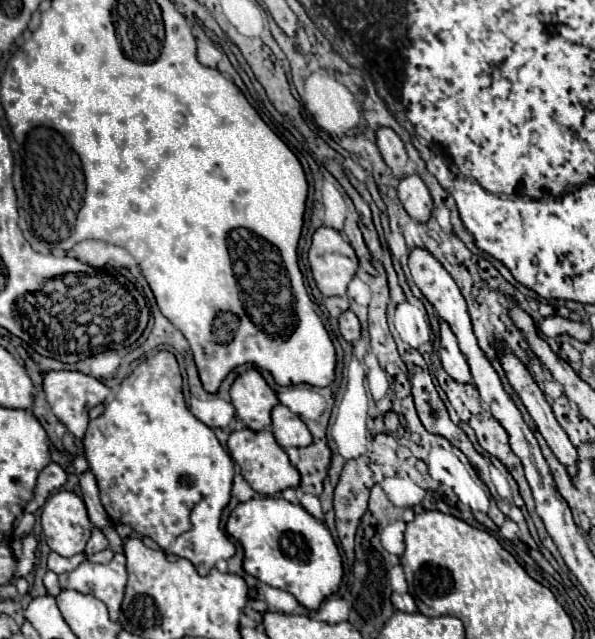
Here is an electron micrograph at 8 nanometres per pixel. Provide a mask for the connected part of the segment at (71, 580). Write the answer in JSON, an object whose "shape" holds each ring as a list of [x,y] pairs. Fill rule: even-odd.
{"shape":[[[119,552],[109,564],[91,564],[89,560],[81,562],[75,570],[59,574],[61,588],[71,588],[83,594],[93,594],[109,608],[109,618],[117,622],[121,612],[121,600],[125,596],[127,584],[127,564],[125,554]]]}

